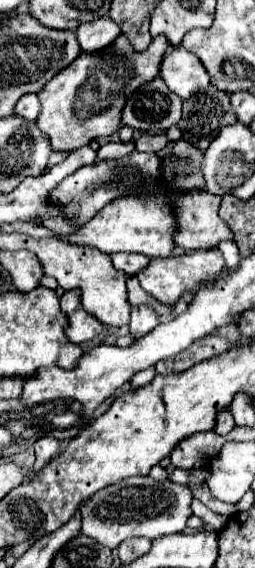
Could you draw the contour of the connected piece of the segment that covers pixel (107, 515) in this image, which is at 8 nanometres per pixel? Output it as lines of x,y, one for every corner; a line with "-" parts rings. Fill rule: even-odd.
128,477
122,479
98,493
92,495
92,499
88,501
88,505
84,505
82,511
82,535
88,535
92,539
96,539
98,543
102,543
108,549
118,547
124,539
130,537
148,537
148,539
156,539
162,535
172,535
172,533
182,533
186,527
188,517
192,517
192,493
186,485
178,485
174,481
154,481
152,477

